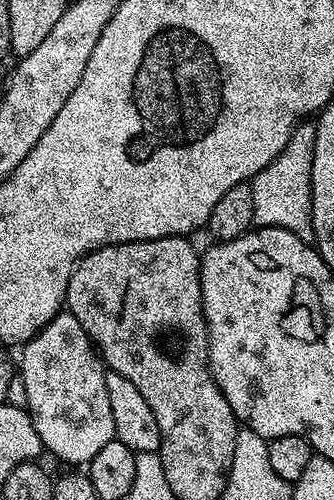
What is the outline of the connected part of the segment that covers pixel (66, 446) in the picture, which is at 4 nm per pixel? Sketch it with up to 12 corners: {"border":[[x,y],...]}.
{"border":[[67,312],[23,343],[41,447],[87,464],[114,441],[106,367]]}

